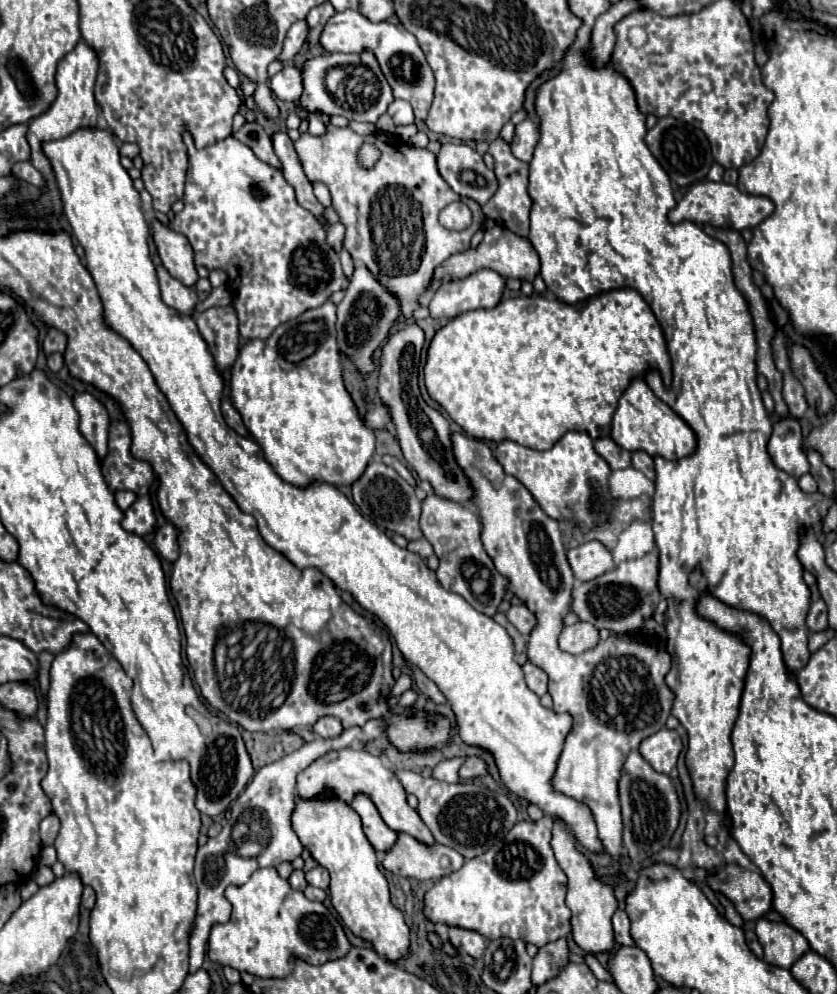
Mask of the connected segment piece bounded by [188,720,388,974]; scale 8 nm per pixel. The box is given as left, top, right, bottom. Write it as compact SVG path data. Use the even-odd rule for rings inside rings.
M368 720L368 724L364 726L354 726L342 732L340 738L334 740L314 740L304 744L302 748L286 754L284 758L280 758L278 762L272 762L264 768L260 768L252 782L248 782L248 786L244 788L244 792L238 796L238 800L232 806L232 816L226 822L226 826L222 828L222 832L216 838L210 838L206 842L206 846L198 848L196 854L196 866L194 866L194 876L196 876L196 884L198 884L198 910L196 910L196 920L194 920L194 928L188 936L188 946L190 946L190 974L196 972L202 962L204 962L204 954L206 954L206 942L208 942L208 934L210 928L216 922L226 922L230 918L232 912L232 904L226 900L224 890L230 884L244 884L248 882L250 874L256 868L266 868L266 866L278 866L282 862L292 862L294 858L298 858L302 854L302 842L298 840L296 832L292 830L292 812L296 808L296 788L294 788L294 780L296 774L302 772L310 762L314 762L316 758L320 758L322 754L326 754L326 750L340 750L340 748L348 748L348 746L356 746L358 740L360 742L368 742L374 740L378 736L382 736L386 732L388 724L384 720ZM254 840L260 840L260 852L256 856L242 852L244 846L252 846Z

